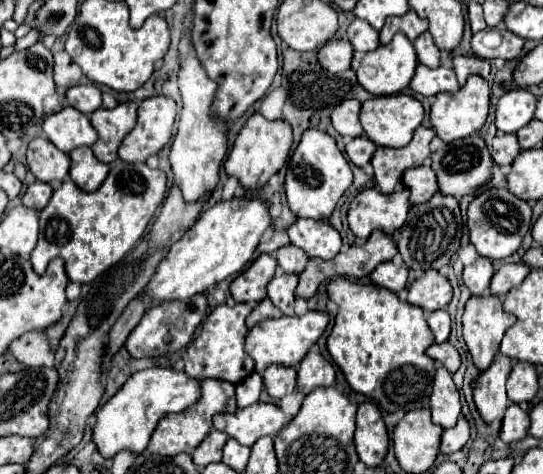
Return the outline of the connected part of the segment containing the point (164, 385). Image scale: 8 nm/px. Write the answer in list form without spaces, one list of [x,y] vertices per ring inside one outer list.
[[[146,368],[132,374],[124,386],[96,412],[96,426],[94,426],[94,444],[104,458],[112,458],[120,450],[144,452],[148,440],[166,414],[182,412],[194,406],[202,396],[200,380],[190,378],[184,370],[174,368]]]

